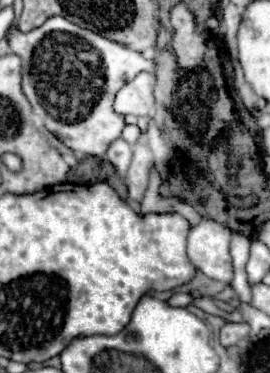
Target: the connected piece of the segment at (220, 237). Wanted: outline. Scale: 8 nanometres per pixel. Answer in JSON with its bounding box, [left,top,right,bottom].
[187,218,233,284]

